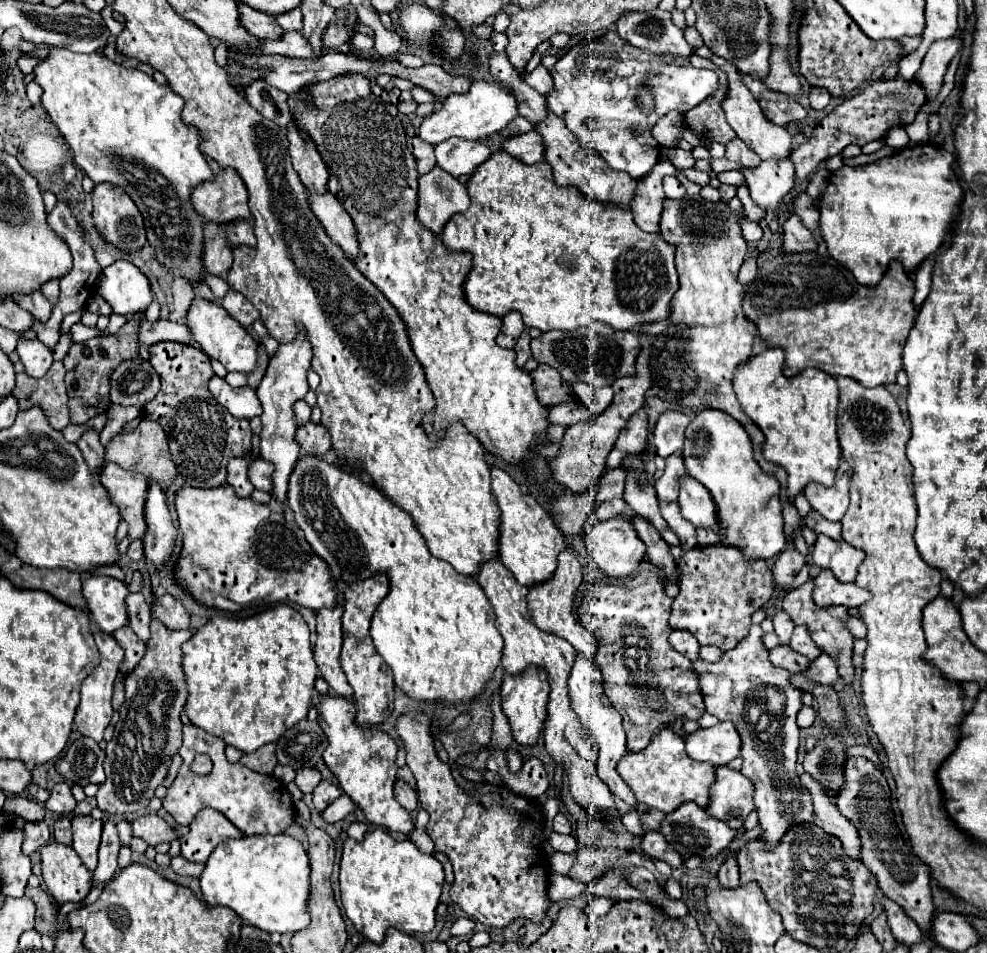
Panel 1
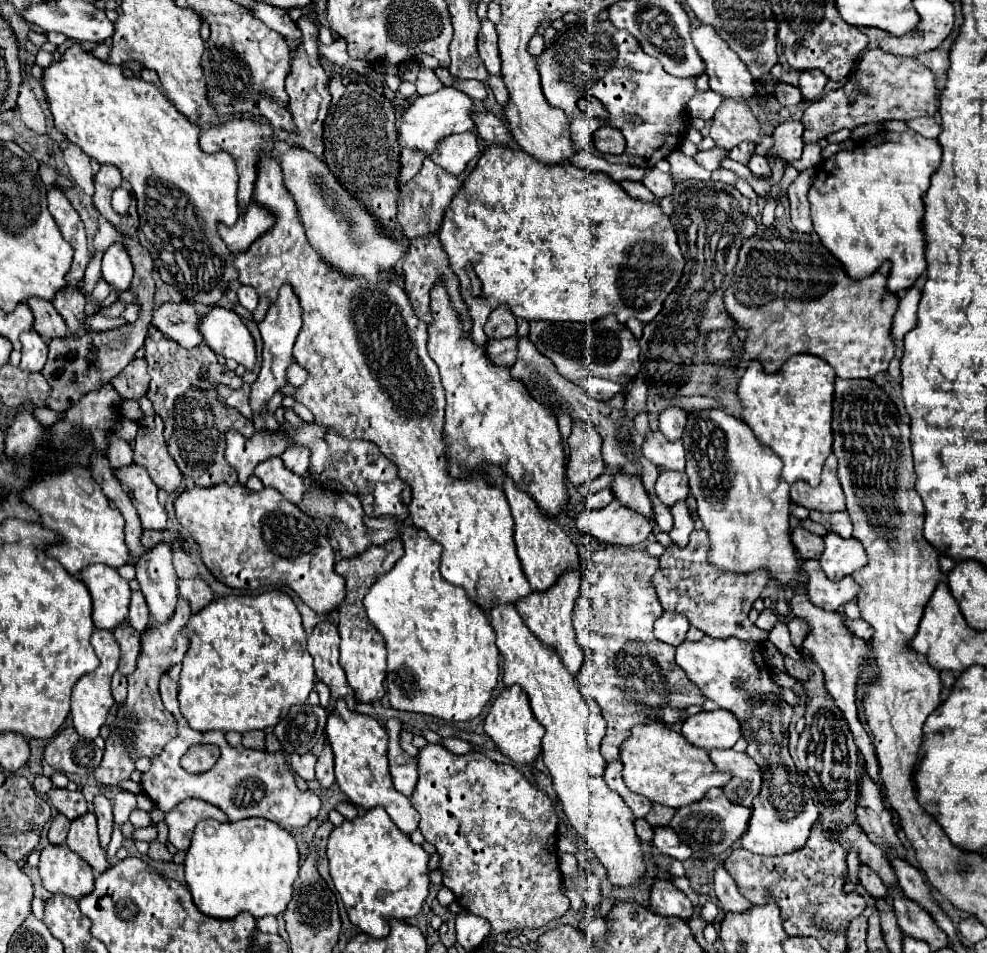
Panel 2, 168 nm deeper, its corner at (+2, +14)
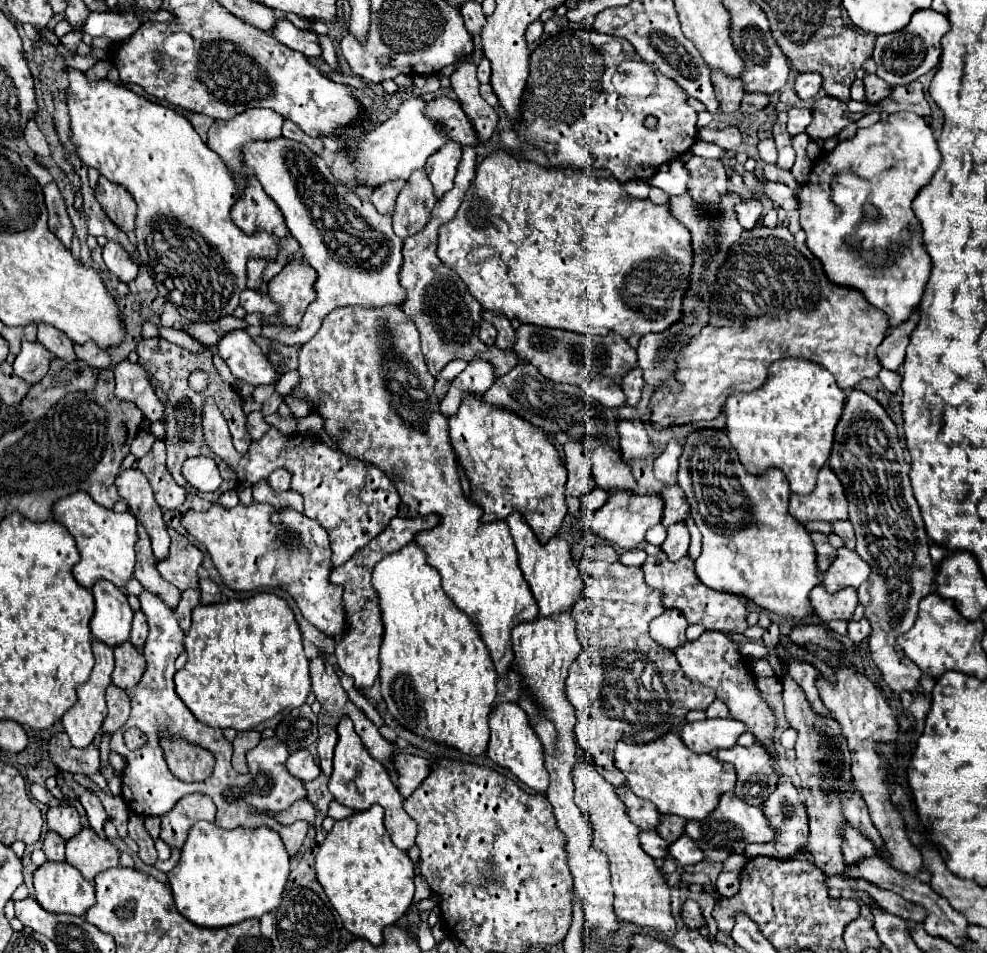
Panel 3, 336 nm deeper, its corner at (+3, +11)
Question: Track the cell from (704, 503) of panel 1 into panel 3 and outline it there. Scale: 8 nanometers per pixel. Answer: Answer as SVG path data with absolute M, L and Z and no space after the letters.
M620 420L618 438L624 460L646 458L652 452L652 444L648 442L648 434L642 420Z

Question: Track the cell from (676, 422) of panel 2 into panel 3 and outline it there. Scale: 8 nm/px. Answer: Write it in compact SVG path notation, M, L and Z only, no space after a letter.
M676 440L668 444L668 448L662 452L662 456L654 462L654 476L664 482L666 486L674 486L677 483L677 474L679 470L679 461L682 454L682 448Z

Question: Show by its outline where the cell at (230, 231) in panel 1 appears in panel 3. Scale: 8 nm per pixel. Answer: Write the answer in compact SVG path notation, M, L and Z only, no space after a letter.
M254 174L248 176L246 190L232 208L232 222L248 234L254 230L266 230L276 238L284 238L288 234L280 208L274 200L270 200Z

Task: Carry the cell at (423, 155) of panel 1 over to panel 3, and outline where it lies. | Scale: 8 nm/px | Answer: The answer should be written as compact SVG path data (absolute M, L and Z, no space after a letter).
M392 180L388 184L382 184L380 188L376 188L376 192L372 192L370 196L370 202L374 204L374 208L380 212L380 214L392 214L394 212L394 202L396 202L396 196L400 192L400 188L404 188L406 182L398 182L398 180Z

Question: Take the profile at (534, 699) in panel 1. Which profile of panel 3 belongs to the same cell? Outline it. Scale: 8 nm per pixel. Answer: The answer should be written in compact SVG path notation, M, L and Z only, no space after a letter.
M502 702L490 712L488 728L490 728L490 744L488 744L486 754L492 758L492 762L510 770L528 788L544 794L548 790L548 772L544 768L544 760L542 760L544 748L542 748L536 732L530 730L526 712L516 702Z

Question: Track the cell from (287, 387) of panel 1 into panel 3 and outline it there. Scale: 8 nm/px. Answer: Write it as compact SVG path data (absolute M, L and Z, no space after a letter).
M290 258L288 264L282 268L282 272L270 280L268 296L280 304L280 316L284 318L286 326L300 324L308 304L316 300L314 282L316 282L316 270L304 258Z

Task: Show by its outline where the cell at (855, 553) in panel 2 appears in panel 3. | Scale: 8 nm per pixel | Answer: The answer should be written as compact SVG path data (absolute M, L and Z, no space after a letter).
M846 546L838 550L836 560L832 562L832 568L824 574L824 588L830 594L836 594L842 588L858 588L862 582L868 580L870 576L870 566L856 556L856 552L848 550Z

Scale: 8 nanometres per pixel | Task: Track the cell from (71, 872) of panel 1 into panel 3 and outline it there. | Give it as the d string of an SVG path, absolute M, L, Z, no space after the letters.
M44 862L34 872L34 892L36 902L54 914L84 916L94 904L94 886L84 880L68 862Z

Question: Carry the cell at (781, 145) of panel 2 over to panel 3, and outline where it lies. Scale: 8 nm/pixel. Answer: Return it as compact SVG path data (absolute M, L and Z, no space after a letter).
M794 106L788 112L788 132L790 134L800 134L806 130L806 126L812 122L812 110L808 108L798 108Z

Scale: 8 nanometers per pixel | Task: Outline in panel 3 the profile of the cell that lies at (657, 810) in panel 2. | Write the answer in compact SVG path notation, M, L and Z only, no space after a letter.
M662 816L658 834L660 834L668 844L672 844L672 842L676 842L676 840L684 834L684 826L686 826L686 820L680 820L678 816Z

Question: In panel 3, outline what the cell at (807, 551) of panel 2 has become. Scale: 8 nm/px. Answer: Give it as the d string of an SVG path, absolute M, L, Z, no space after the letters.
M812 532L810 536L812 536L812 542L814 542L816 552L818 552L818 570L820 570L820 574L824 574L836 558L836 548L832 548L828 544L828 538L820 532Z

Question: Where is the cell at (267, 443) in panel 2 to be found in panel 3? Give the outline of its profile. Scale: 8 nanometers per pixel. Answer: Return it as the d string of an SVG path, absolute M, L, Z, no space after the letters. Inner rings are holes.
M206 398L202 406L202 430L204 430L208 448L236 470L242 486L250 488L258 480L266 480L268 474L276 470L276 462L278 462L278 468L286 468L292 474L290 490L304 496L304 516L318 520L322 528L330 534L332 566L344 564L344 560L354 556L358 548L364 548L364 544L376 538L394 516L406 514L406 508L398 496L398 490L394 482L386 476L386 472L382 472L374 464L366 464L364 460L358 460L348 454L342 454L340 450L328 448L316 436L294 434L292 438L292 436L282 436L276 428L270 428L264 438L252 442L252 448L248 454L240 456L236 448L232 446L228 424L212 398ZM342 460L350 460L352 464L346 466ZM342 468L348 468L352 472L352 478L342 478L340 476ZM384 496L386 496L386 508L376 508L382 504Z

